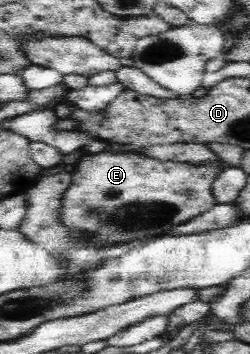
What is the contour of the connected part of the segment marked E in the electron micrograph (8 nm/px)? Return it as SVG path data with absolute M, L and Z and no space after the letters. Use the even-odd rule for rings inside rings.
M104 151L88 154L78 163L73 172L73 183L62 194L58 210L54 210L54 219L64 227L66 235L72 235L82 248L104 250L110 246L124 245L129 242L146 243L158 236L172 235L174 228L202 213L208 212L214 205L210 190L216 180L228 167L227 160L216 158L212 162L178 162L177 160L158 160L142 152Z

